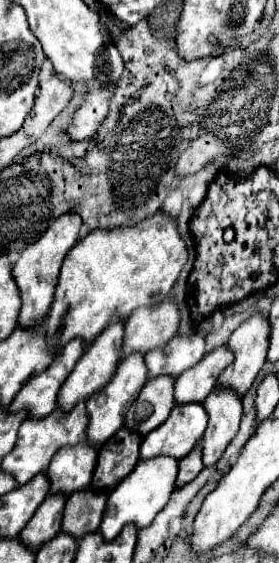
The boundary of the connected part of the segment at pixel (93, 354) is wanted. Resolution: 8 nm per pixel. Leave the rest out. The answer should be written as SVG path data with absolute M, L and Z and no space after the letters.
M115 319L115 323L111 323L111 327L107 327L107 331L103 331L103 335L99 335L99 339L95 339L85 349L83 357L77 361L75 369L71 371L71 375L67 377L67 381L59 391L57 407L61 407L63 411L71 411L81 399L87 399L89 395L99 391L99 387L103 387L113 377L119 363L119 347L123 345L123 321L125 319Z

